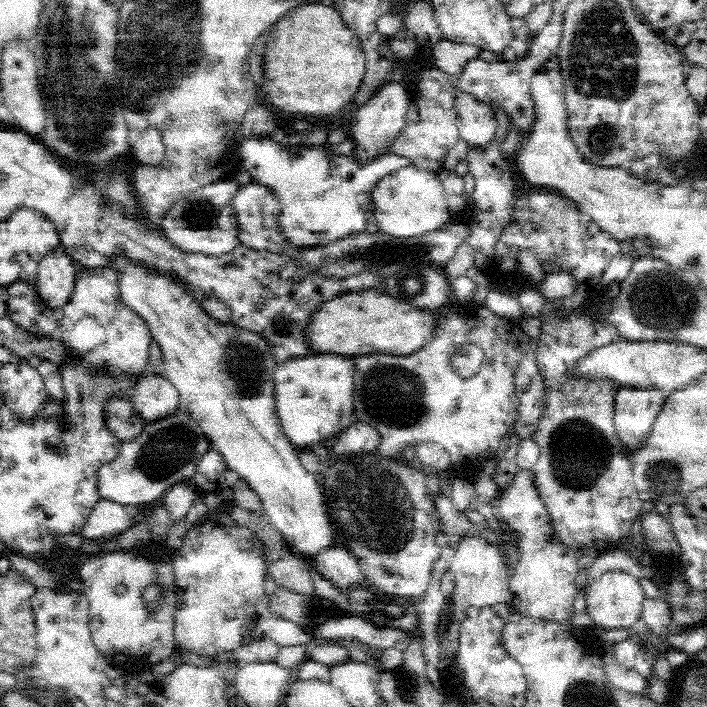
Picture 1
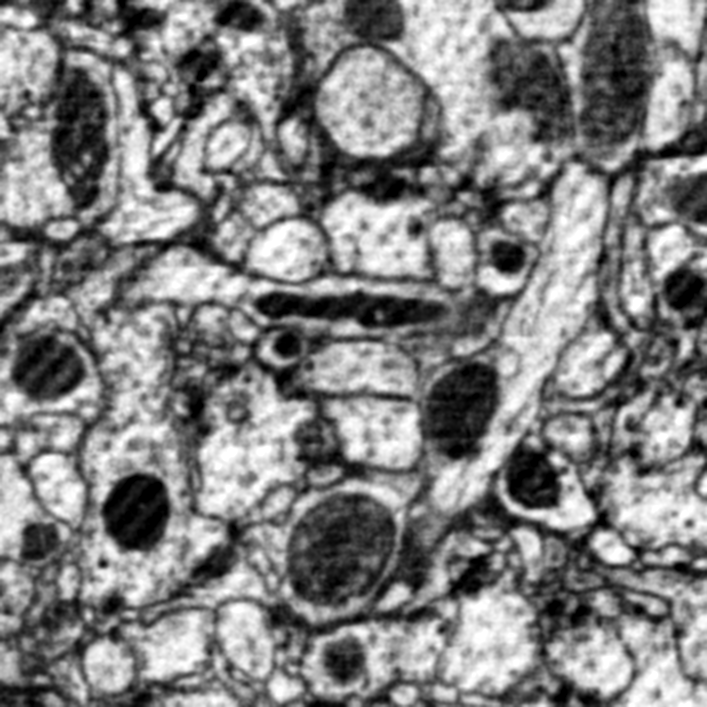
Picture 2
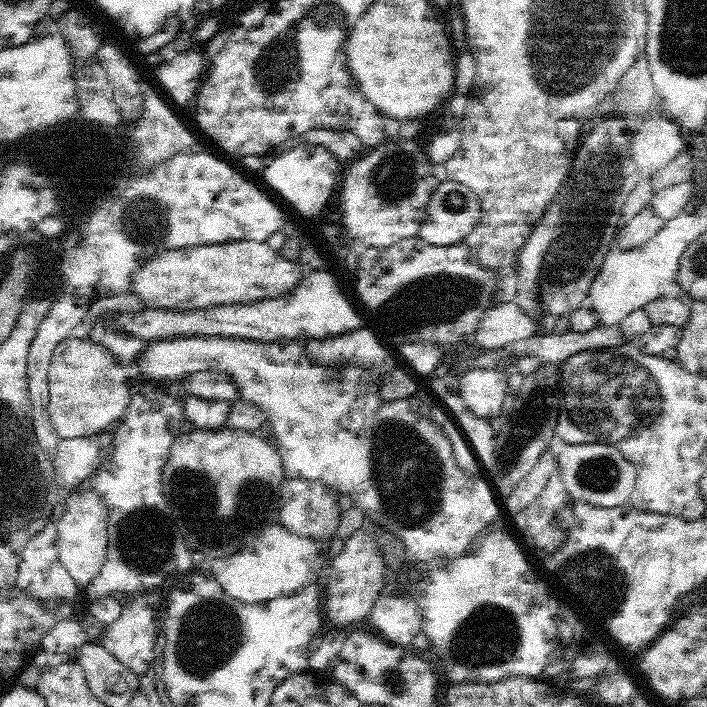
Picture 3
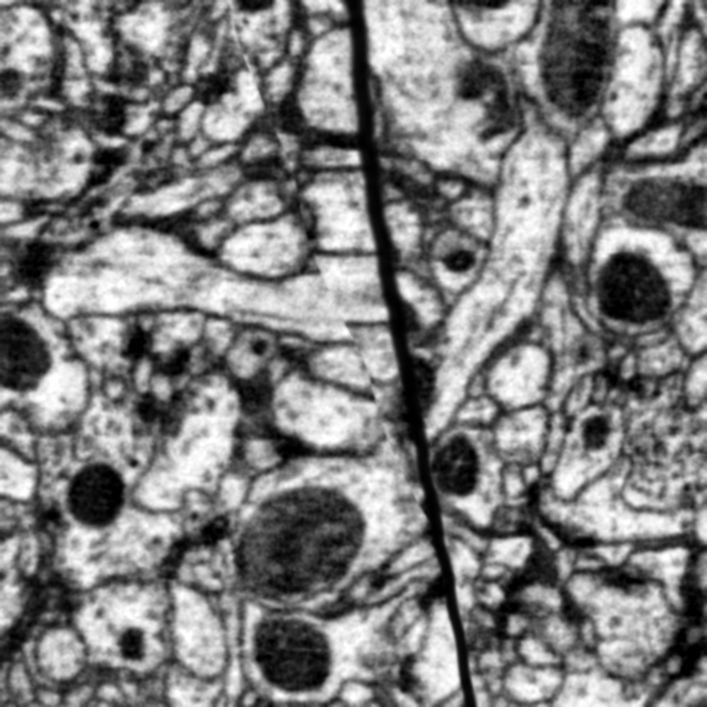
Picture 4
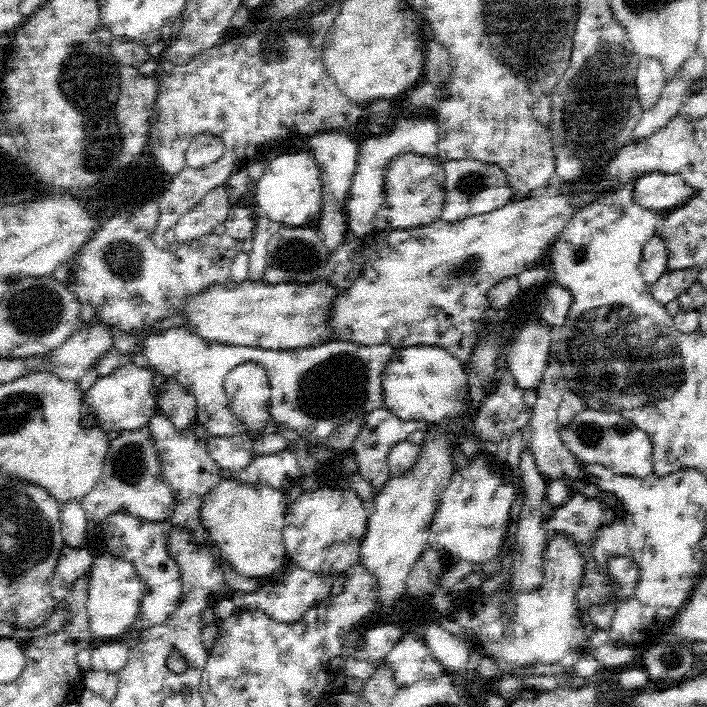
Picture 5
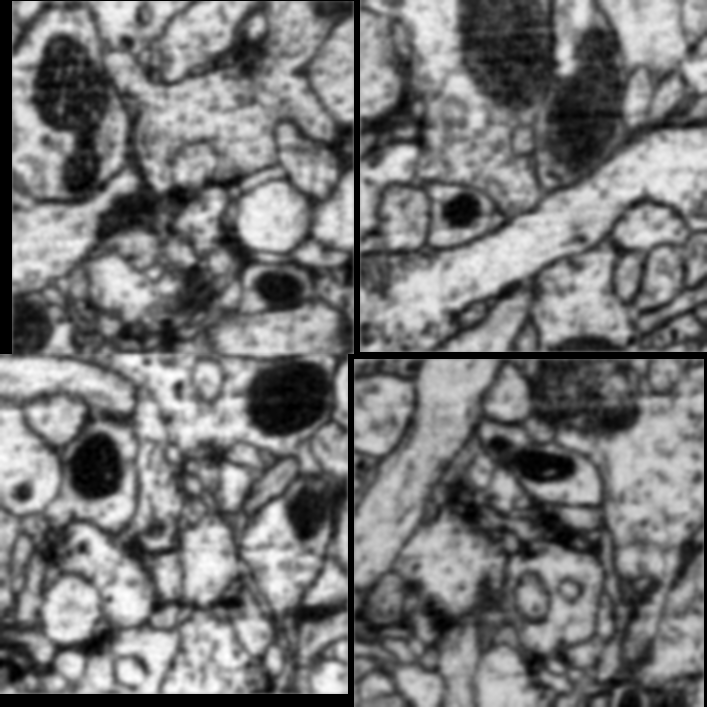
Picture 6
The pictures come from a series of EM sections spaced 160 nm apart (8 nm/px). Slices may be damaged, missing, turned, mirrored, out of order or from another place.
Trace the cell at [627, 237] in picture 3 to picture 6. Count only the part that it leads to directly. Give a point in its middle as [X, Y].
[640, 229]

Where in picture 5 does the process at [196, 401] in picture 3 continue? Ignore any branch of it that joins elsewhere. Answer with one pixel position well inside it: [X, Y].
[233, 453]

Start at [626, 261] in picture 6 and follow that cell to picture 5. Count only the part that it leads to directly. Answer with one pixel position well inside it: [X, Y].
[654, 265]

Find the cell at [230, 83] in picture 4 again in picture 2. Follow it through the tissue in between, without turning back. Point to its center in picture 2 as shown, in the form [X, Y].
[229, 142]

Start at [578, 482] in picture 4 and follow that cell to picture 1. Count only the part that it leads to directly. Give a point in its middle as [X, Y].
[23, 394]

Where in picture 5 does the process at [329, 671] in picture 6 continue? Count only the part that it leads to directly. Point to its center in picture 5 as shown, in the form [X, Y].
[379, 690]

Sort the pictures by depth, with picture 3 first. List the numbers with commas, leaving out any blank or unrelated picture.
3, 5, 6, 1, 2, 4

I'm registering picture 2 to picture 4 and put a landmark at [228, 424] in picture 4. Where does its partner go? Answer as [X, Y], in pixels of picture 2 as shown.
[264, 431]

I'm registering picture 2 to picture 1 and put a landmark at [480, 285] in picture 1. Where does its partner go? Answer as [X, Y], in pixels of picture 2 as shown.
[219, 338]

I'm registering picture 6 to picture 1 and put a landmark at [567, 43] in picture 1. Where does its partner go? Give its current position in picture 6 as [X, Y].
[101, 70]

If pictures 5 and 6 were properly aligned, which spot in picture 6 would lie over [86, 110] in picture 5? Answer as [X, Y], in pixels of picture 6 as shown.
[72, 129]

